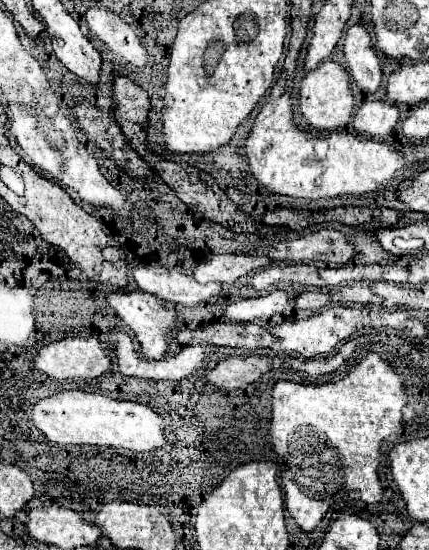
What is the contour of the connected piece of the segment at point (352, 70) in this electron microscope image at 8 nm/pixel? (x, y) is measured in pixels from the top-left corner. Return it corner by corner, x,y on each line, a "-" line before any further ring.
365,25
349,27
343,41
343,53
345,53
345,67
353,77
353,81
361,89
375,93
381,85
383,69
379,53
371,43
371,35

